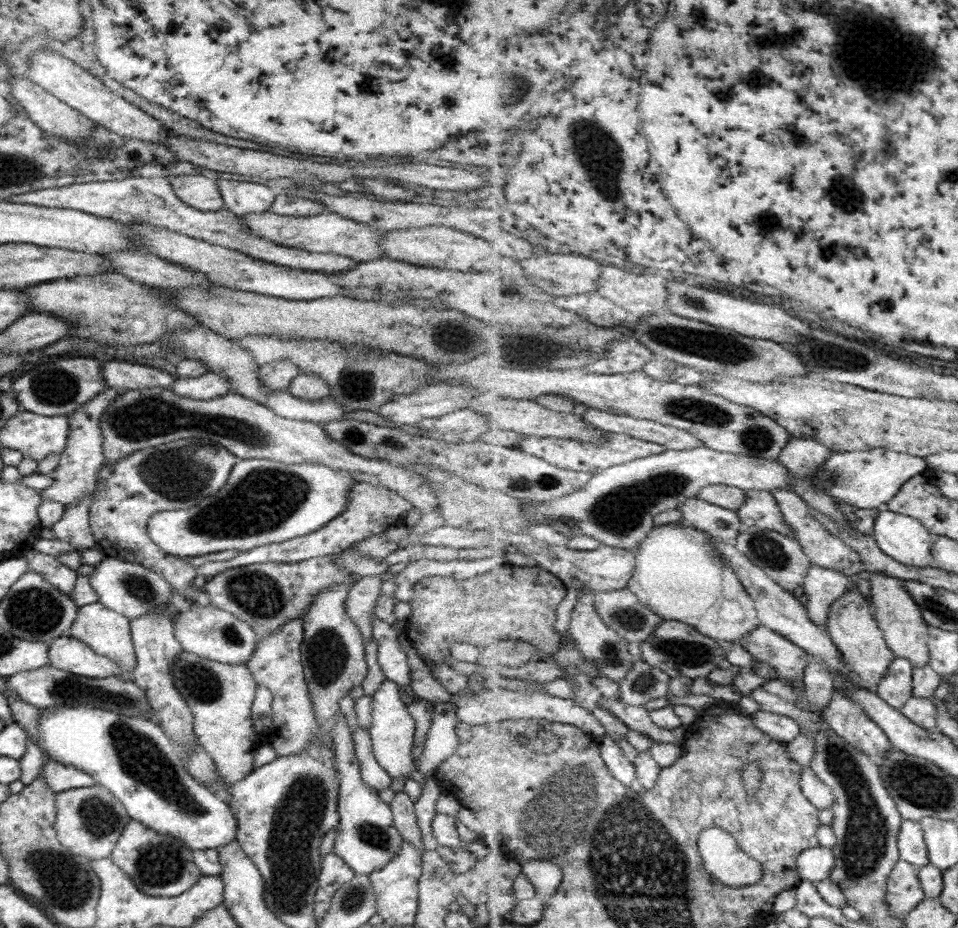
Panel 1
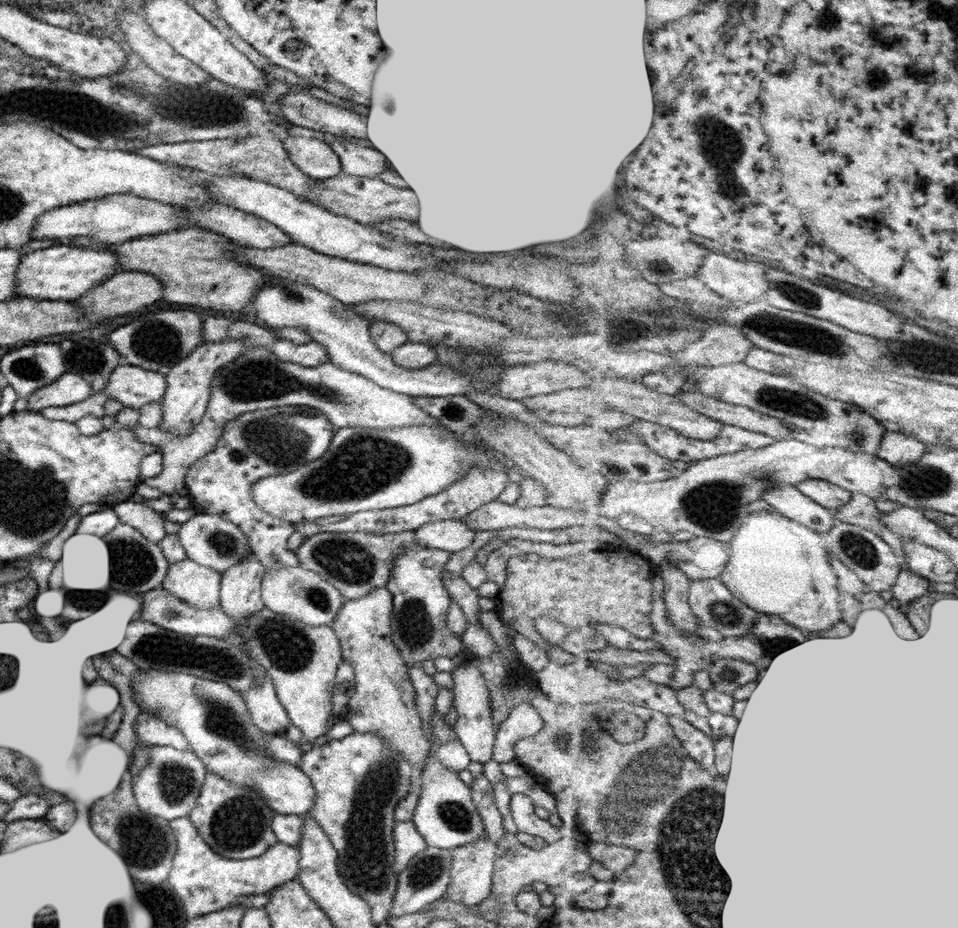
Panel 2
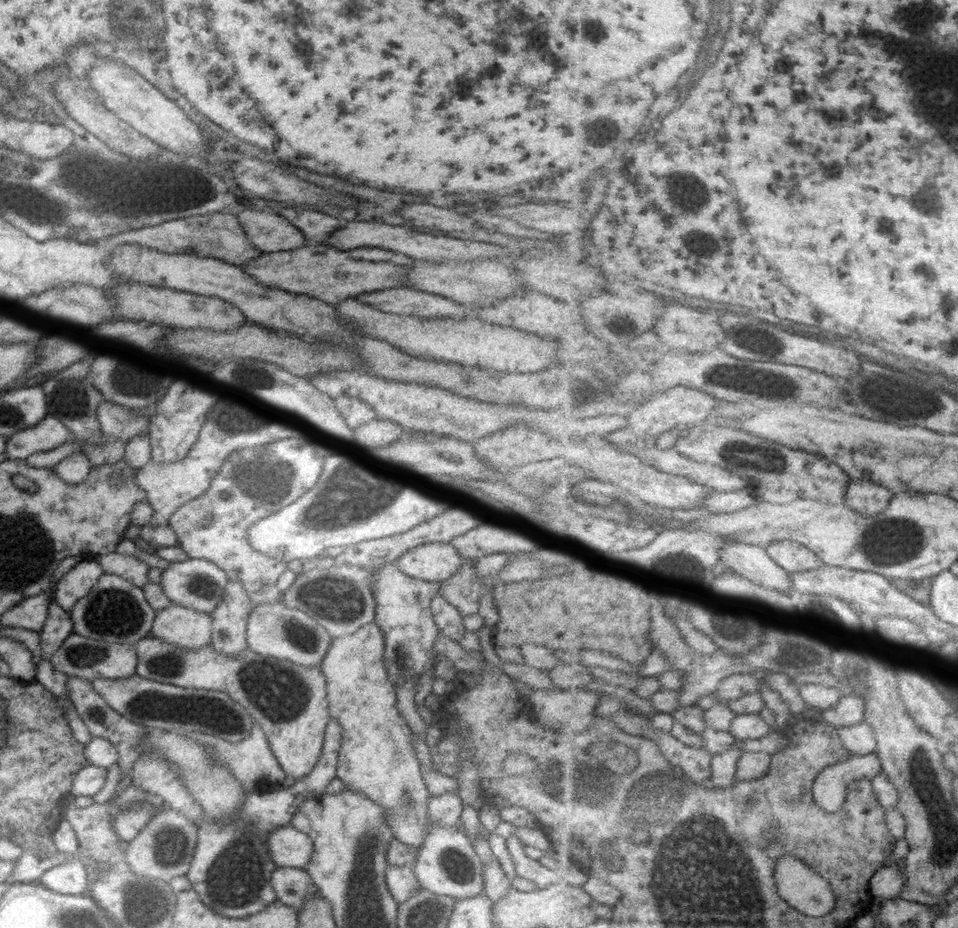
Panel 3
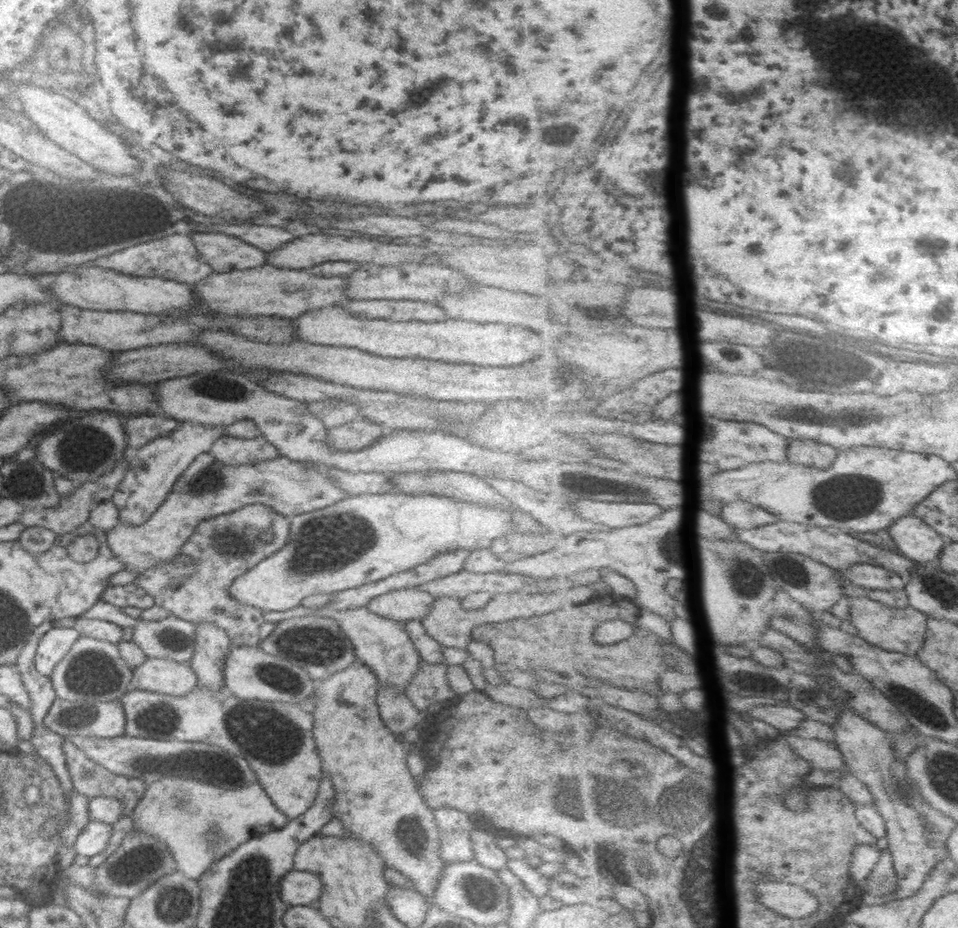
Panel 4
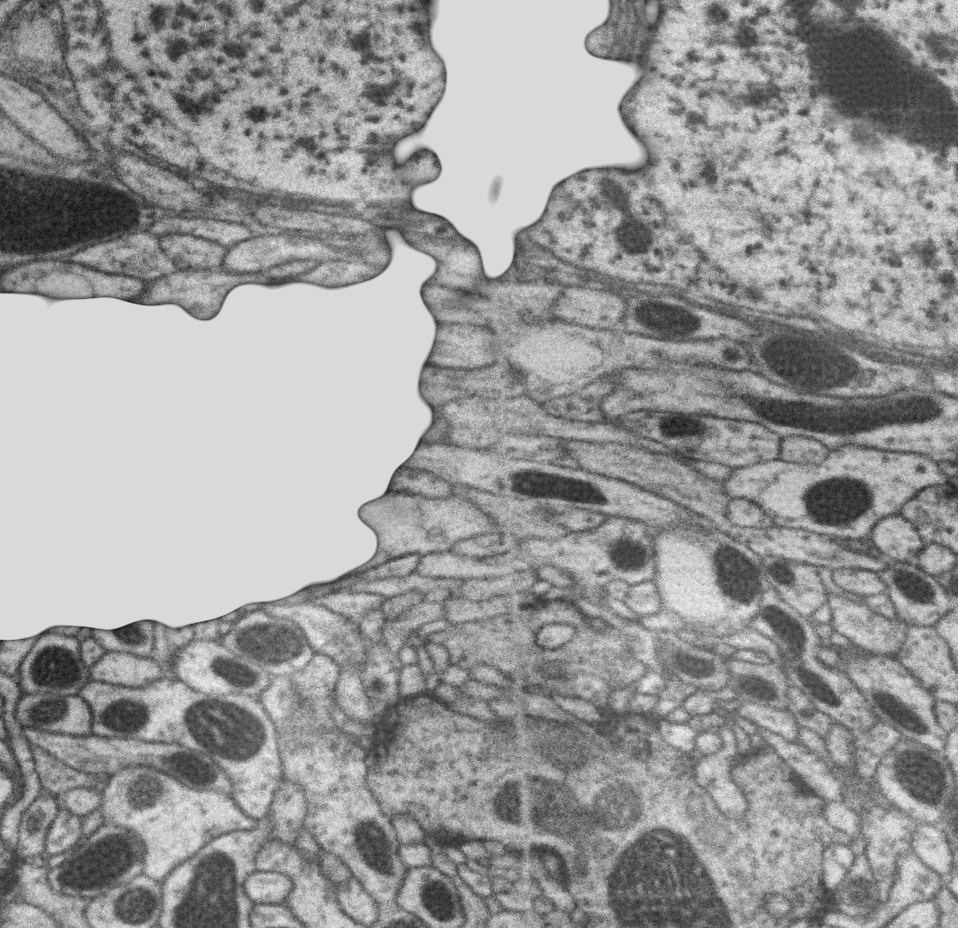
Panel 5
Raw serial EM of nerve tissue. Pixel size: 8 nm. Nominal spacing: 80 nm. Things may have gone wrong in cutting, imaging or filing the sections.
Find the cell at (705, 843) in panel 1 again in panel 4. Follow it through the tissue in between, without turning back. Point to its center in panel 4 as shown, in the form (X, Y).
(793, 902)

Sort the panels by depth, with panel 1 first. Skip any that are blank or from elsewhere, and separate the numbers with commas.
1, 2, 3, 4, 5

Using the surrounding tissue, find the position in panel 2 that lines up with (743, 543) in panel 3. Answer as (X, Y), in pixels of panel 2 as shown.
(775, 475)

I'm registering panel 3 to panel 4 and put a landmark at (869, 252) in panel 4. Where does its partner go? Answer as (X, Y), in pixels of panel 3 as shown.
(942, 279)

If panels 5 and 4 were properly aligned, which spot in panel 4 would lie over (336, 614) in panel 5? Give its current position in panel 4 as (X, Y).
(377, 612)

